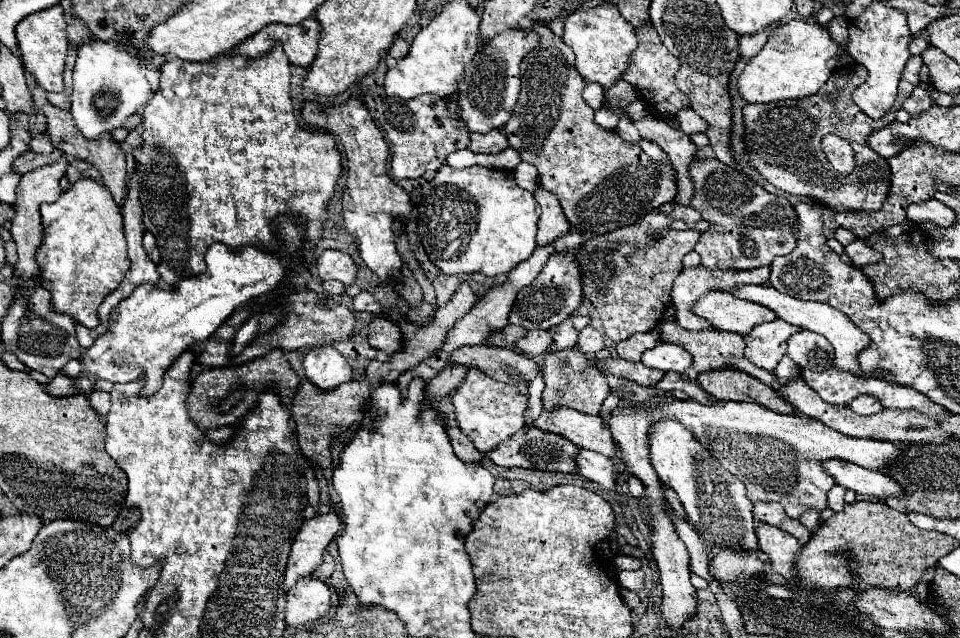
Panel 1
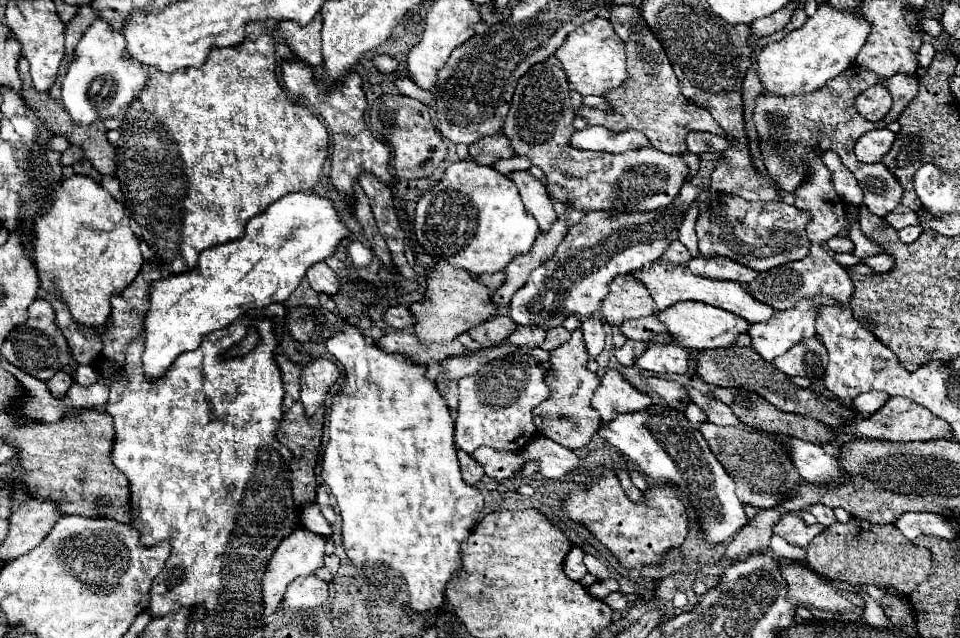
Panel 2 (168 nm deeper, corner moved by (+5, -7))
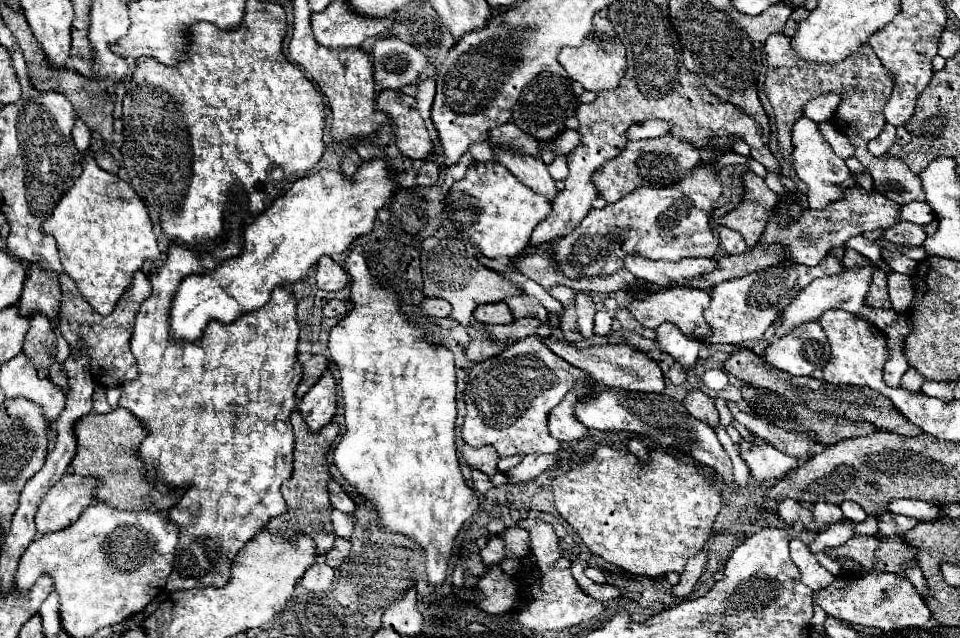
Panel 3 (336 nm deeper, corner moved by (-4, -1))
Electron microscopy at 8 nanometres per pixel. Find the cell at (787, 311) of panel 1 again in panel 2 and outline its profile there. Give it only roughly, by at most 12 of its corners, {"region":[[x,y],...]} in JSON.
{"region":[[657,261],[635,271],[659,311],[701,301],[747,319],[769,321],[773,307],[741,283],[697,277]]}

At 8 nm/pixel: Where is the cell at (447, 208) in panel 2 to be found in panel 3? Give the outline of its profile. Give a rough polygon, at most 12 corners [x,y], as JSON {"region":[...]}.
{"region":[[472,163],[442,227],[516,257],[552,201],[506,167]]}

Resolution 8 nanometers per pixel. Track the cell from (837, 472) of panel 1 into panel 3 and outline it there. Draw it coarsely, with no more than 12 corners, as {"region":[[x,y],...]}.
{"region":[[728,403],[734,419],[776,449],[800,461],[810,459],[810,437],[786,433]]}

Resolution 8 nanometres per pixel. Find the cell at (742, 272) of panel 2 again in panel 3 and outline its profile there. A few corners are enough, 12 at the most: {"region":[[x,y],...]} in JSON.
{"region":[[718,227],[728,255],[744,253],[748,247],[740,233]]}

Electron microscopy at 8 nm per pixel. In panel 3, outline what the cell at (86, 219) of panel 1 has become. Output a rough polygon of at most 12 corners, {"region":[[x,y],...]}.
{"region":[[82,175],[42,223],[100,315],[160,257],[142,199]]}

